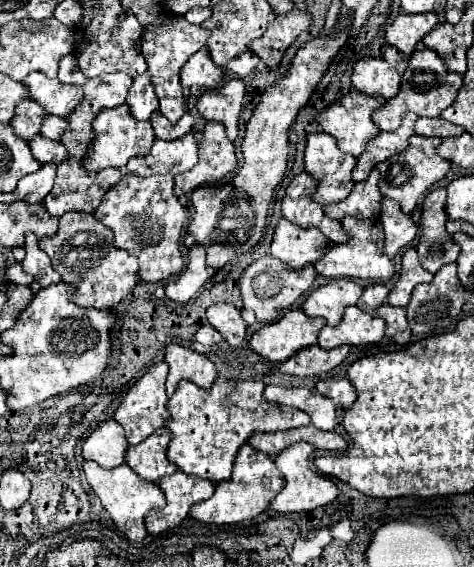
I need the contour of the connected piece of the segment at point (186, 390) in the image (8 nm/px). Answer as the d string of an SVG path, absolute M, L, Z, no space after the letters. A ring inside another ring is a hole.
M181 381L181 385L175 389L173 397L167 401L169 421L165 423L165 427L171 429L171 441L169 441L169 449L167 449L169 461L175 463L179 467L179 471L183 471L183 473L197 475L197 477L217 483L217 481L231 477L231 467L233 467L237 449L243 443L247 443L251 433L255 433L255 431L283 431L283 429L293 429L293 427L301 427L301 425L311 423L309 415L299 409L265 401L263 387L265 387L263 381L215 381L211 385L211 389L205 391L195 383Z

